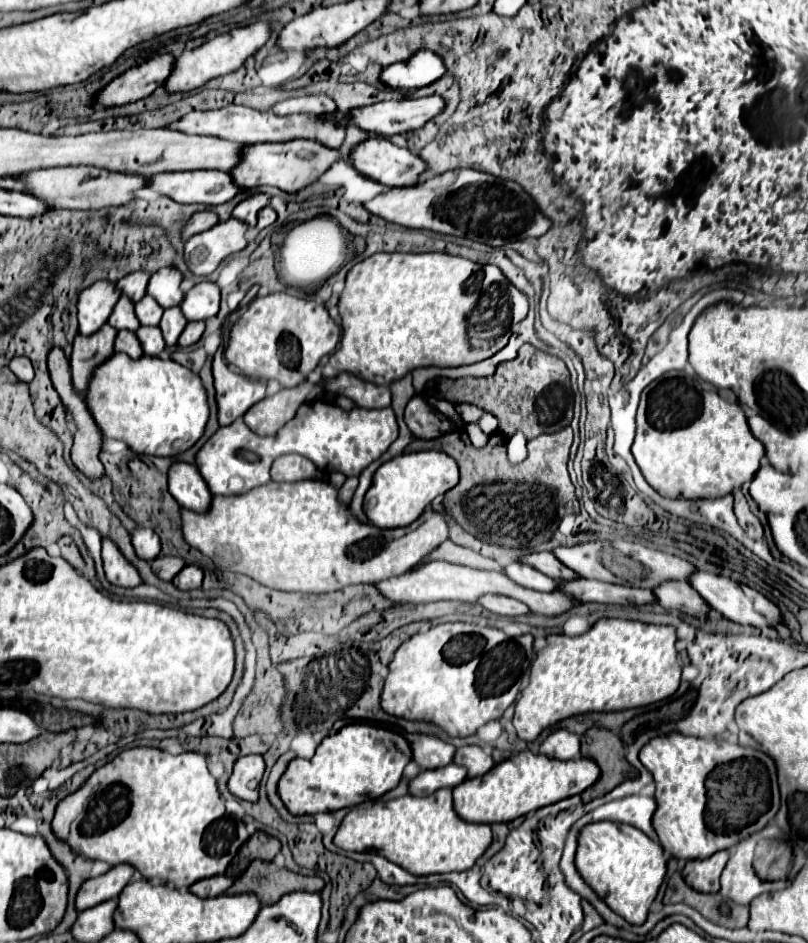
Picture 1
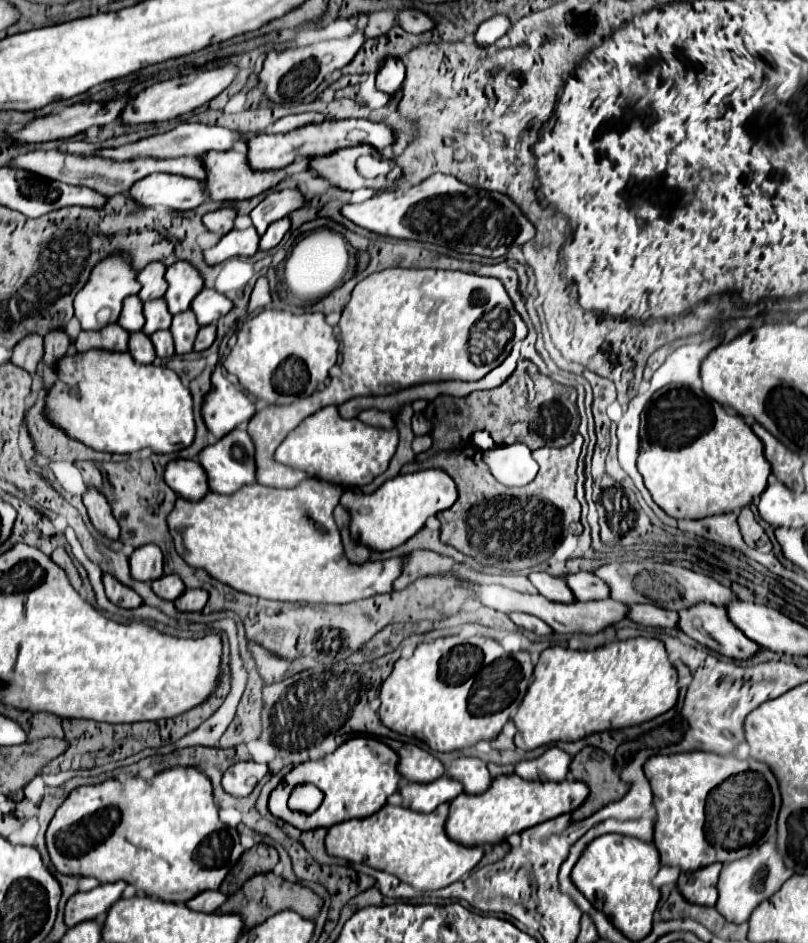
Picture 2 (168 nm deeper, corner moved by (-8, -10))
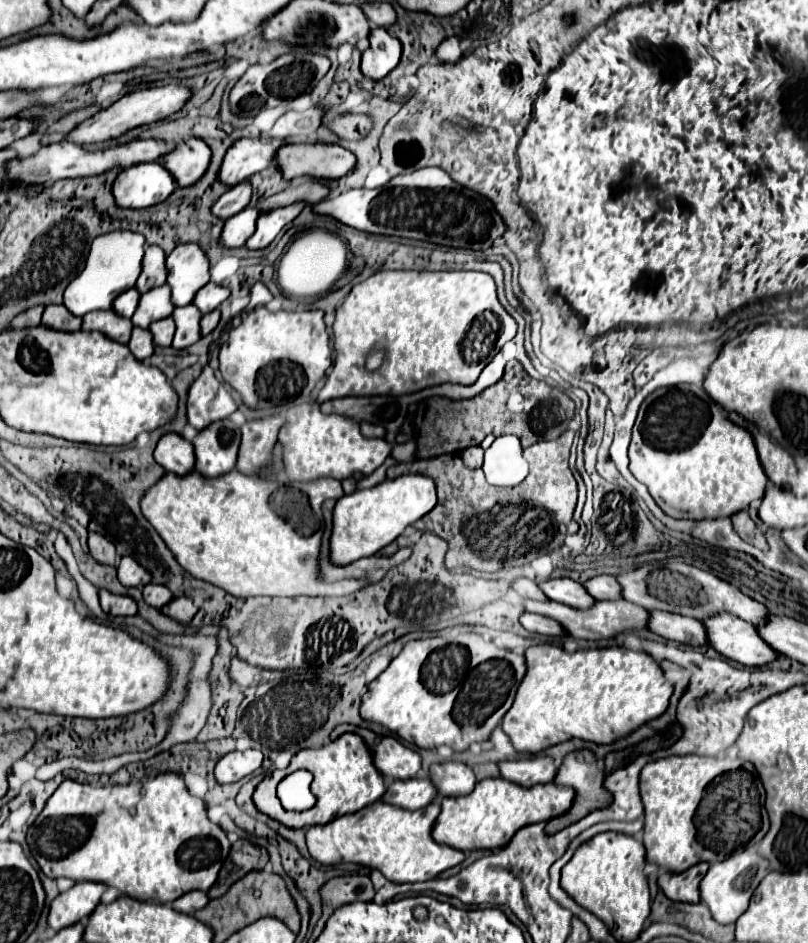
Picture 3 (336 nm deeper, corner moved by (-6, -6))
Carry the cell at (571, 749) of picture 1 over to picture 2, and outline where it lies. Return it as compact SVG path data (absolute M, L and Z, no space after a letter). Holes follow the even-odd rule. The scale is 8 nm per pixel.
M551 747L547 749L541 757L531 759L531 761L521 761L515 765L515 775L527 781L563 781L569 775L569 763L571 757L557 749Z

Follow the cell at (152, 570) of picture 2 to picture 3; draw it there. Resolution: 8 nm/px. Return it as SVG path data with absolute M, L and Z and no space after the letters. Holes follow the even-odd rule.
M129 555L121 559L121 563L117 567L117 575L119 575L119 581L125 583L125 587L147 585L151 581L151 573Z

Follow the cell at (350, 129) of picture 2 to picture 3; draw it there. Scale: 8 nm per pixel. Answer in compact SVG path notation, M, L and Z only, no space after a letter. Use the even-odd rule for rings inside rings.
M239 139L235 141L221 165L221 181L237 185L255 173L261 173L275 165L277 153L289 141L261 141L261 139Z

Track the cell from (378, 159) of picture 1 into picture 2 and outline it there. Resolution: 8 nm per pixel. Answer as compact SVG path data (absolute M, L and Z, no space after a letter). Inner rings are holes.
M355 145L349 149L339 149L327 157L311 157L309 163L319 177L327 179L331 185L345 189L345 191L355 191L361 187L369 187L375 191L383 191L393 187L397 177L373 177L373 179L365 179L357 173L355 169L355 161L361 155L371 155L375 153L373 147L369 145Z

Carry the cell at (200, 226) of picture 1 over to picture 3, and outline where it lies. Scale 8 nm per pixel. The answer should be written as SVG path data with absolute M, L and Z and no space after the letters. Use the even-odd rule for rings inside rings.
M247 181L237 183L235 187L229 189L229 193L223 193L211 207L211 213L223 221L229 217L241 213L251 201L251 185Z

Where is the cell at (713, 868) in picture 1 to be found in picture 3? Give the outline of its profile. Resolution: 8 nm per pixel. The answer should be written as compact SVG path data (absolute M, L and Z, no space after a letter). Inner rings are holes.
M697 863L683 873L663 873L659 877L659 887L673 901L699 903L701 901L699 883L705 877L707 869L709 869L709 863Z

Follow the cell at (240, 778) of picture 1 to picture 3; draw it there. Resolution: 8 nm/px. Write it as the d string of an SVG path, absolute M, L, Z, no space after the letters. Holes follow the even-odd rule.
M233 751L219 759L215 765L215 779L217 783L235 783L243 777L255 773L263 763L261 751Z

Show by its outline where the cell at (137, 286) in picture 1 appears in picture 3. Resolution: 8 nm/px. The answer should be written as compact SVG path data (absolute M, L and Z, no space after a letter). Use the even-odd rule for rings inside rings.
M151 245L145 249L145 257L143 257L143 271L137 279L137 291L139 293L147 293L153 287L163 285L167 279L167 271L165 271L165 253L161 251L161 247Z

